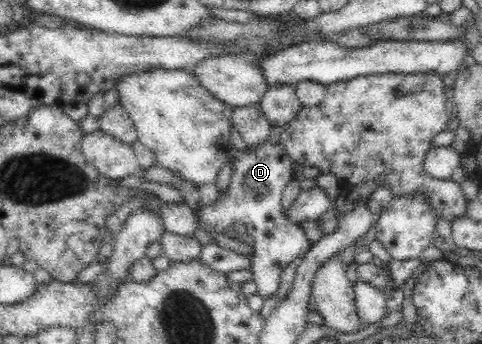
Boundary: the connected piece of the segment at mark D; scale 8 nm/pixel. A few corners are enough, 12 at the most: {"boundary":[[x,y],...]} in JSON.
{"boundary":[[265,142],[235,152],[231,183],[197,223],[235,221],[254,239],[252,280],[263,299],[312,245],[286,219],[281,194],[295,163]]}

